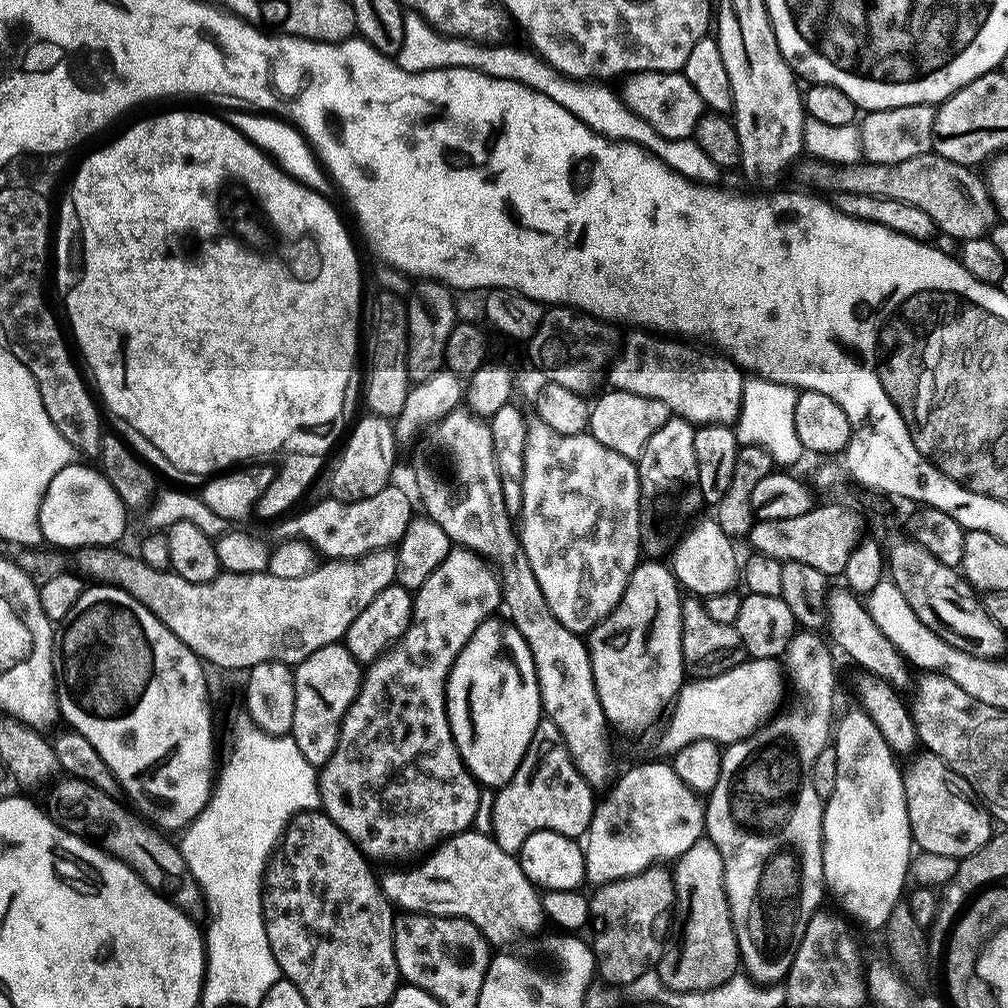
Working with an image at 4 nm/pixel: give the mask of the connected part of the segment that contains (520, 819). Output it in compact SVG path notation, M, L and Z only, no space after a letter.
M547 718L540 719L518 770L514 770L510 780L498 789L495 796L490 835L499 848L513 854L519 853L526 838L538 830L580 838L587 833L592 821L594 790L574 766L562 730Z

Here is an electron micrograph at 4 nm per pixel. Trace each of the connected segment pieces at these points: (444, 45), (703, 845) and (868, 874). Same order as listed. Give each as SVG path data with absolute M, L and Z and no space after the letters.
M408 10L404 13L402 50L394 59L396 64L407 72L429 72L435 68L473 68L499 80L518 82L538 94L546 94L550 102L558 102L558 106L570 110L574 118L581 120L598 135L607 136L611 140L629 140L631 144L641 144L647 152L655 154L664 164L668 164L688 180L701 183L719 181L716 179L722 176L722 169L714 162L710 162L706 154L702 154L695 139L671 140L658 134L658 130L654 130L654 126L650 126L646 118L634 114L634 110L626 107L623 99L617 93L615 96L604 82L589 82L565 76L545 59L537 58L533 51L522 52L518 48L510 48L507 44L502 42L497 46L487 46L473 40L445 36L444 33L436 31L417 12Z
M702 838L690 846L675 861L674 879L676 882L676 904L688 904L688 913L680 920L680 929L673 931L670 940L676 943L676 948L669 947L660 957L658 971L662 982L676 992L706 992L725 984L732 976L737 975L741 967L740 947L736 941L736 931L732 925L732 915L728 905L728 895L724 889L724 863L718 846L707 838Z
M862 710L855 711L846 713L841 718L840 725L838 725L838 720L834 728L834 747L836 749L836 757L838 758L838 782L834 782L834 794L830 794L830 798L824 804L824 883L830 889L830 896L833 896L841 904L839 907L853 921L855 921L854 919L861 920L866 927L878 928L880 930L885 927L887 919L890 918L891 911L894 910L896 904L905 895L904 879L907 878L908 868L910 872L910 865L914 860L914 855L912 856L912 852L914 853L914 841L912 838L912 827L908 821L908 811L906 810L904 774L901 765L896 765L896 760L898 760L897 753L893 752L892 747L886 742L886 738L882 738L878 726L874 726L871 718Z

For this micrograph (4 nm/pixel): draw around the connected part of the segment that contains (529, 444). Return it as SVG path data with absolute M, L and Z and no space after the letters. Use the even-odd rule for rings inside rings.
M549 431L547 435L548 440L544 436L533 435L526 442L522 498L518 509L520 547L558 622L572 632L587 634L614 610L641 559L640 479L633 461L602 446L602 442L590 434L563 436Z

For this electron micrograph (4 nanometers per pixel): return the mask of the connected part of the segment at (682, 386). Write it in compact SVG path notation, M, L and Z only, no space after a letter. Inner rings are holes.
M632 330L628 336L628 341L623 341L621 352L616 358L610 369L610 384L612 380L611 387L617 392L629 392L630 394L642 394L642 398L658 398L658 402L666 402L669 413L673 416L681 416L684 420L689 420L694 426L703 426L706 424L724 424L727 426L732 426L737 423L740 416L740 408L743 406L743 390L746 381L746 376L741 369L737 368L731 360L727 358L719 358L720 360L715 360L712 356L695 356L692 353L693 345L688 342L677 342L672 338L661 338L659 335L653 334L648 330Z

